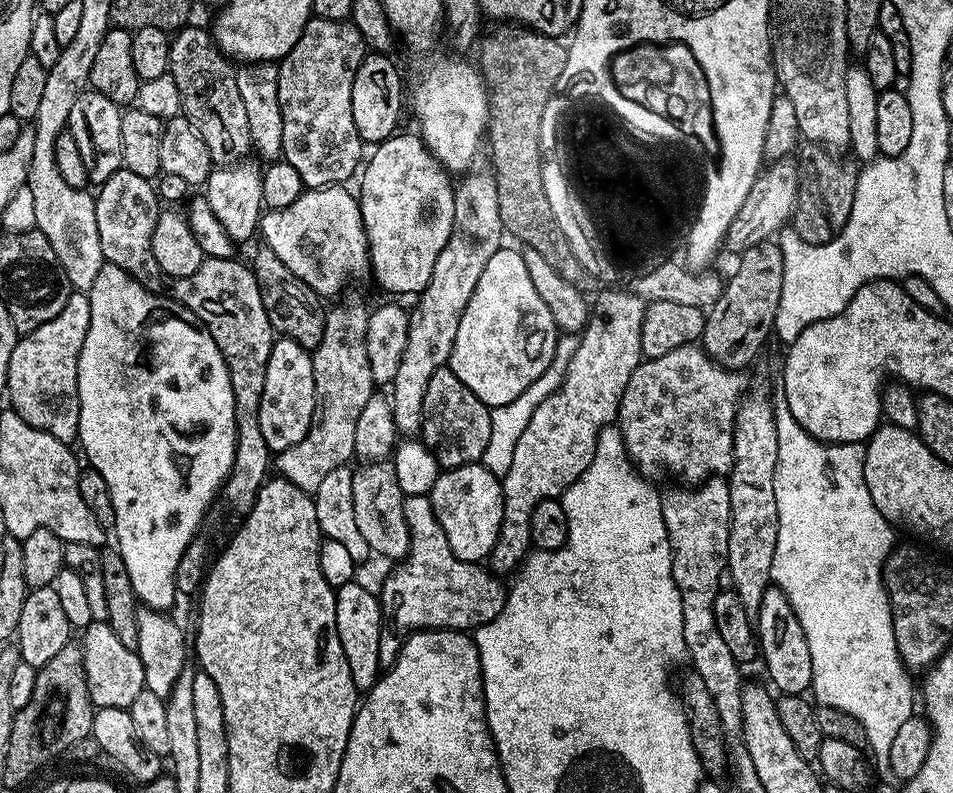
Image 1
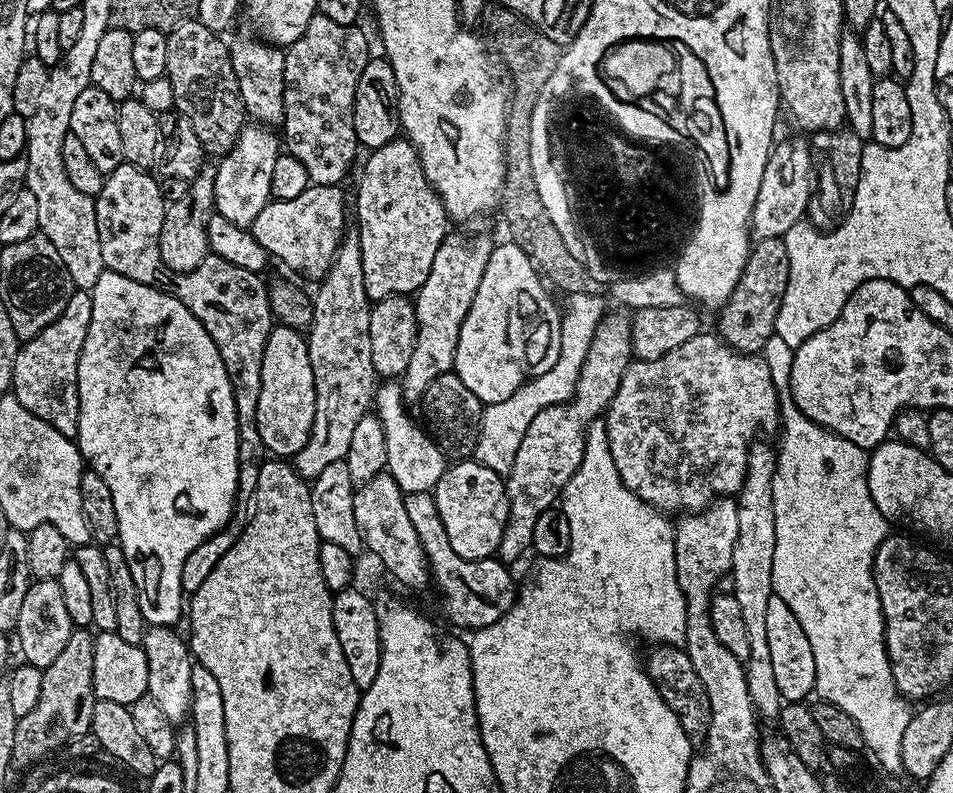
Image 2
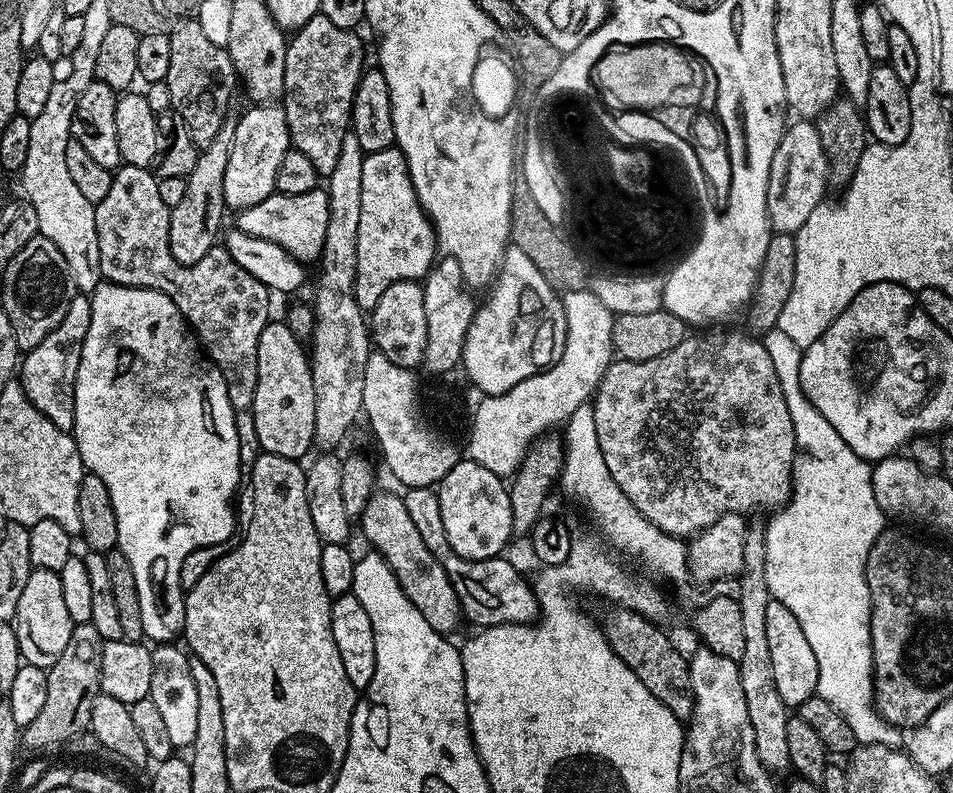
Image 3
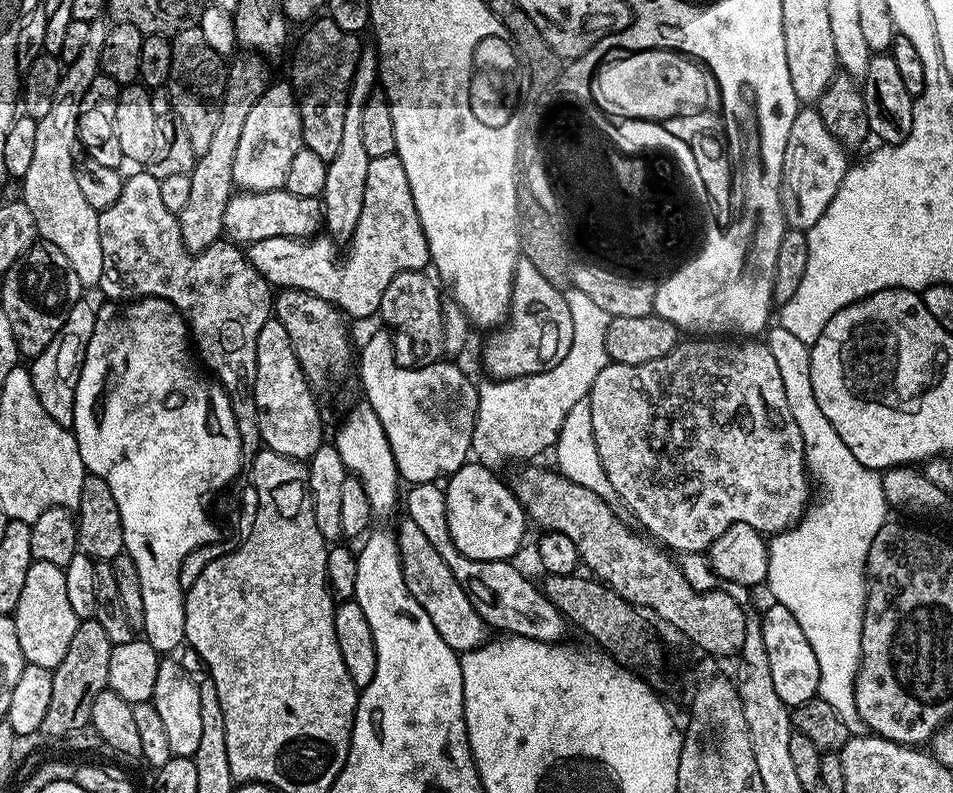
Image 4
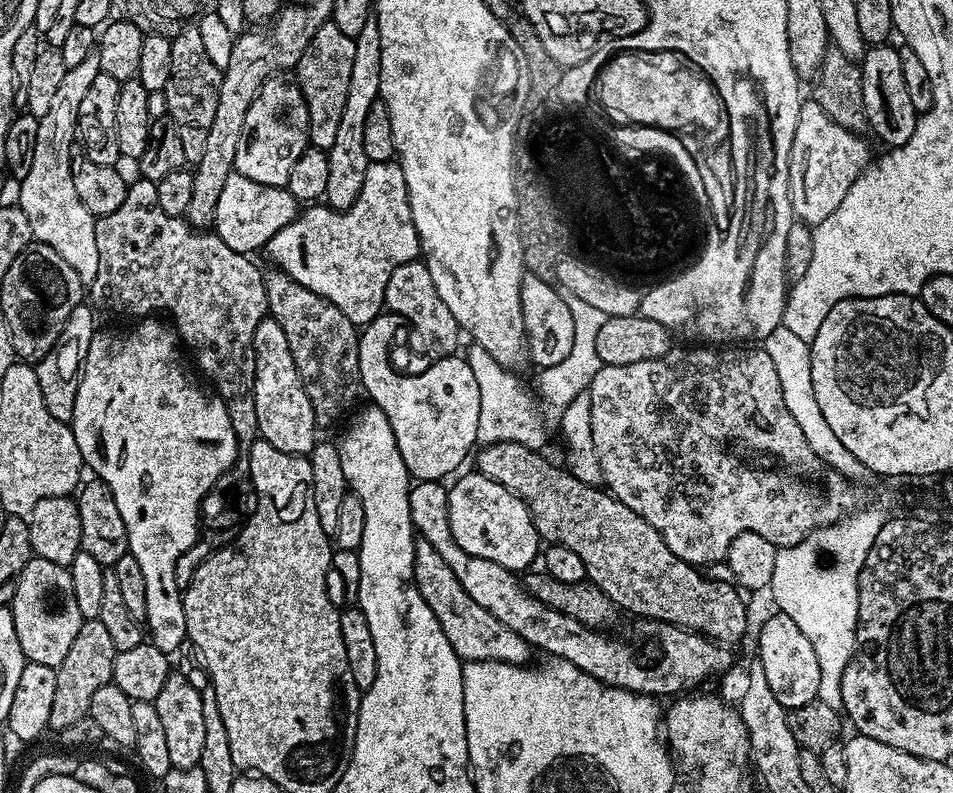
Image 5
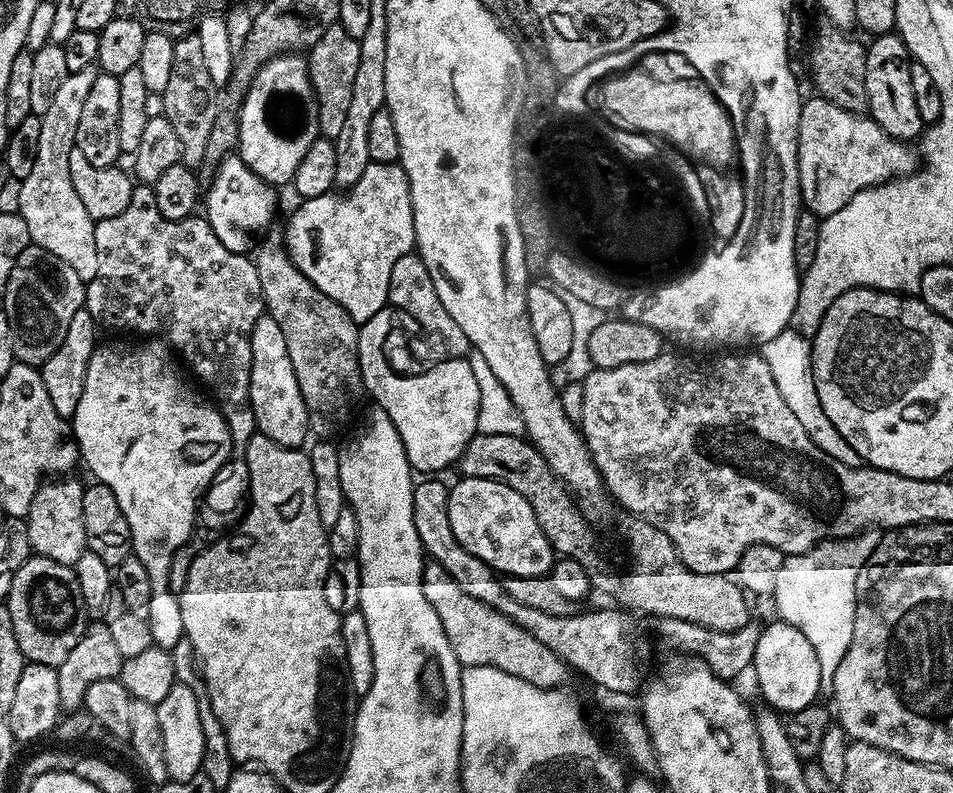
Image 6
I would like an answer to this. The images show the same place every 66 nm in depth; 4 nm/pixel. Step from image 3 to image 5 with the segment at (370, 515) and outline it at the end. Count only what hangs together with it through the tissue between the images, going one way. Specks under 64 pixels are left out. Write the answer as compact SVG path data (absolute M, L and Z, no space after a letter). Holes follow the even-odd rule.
M417 539L416 549L414 550L414 566L412 567L412 578L416 589L422 594L426 606L434 610L434 618L438 618L438 626L442 626L442 634L446 634L446 642L456 651L456 655L461 661L469 660L497 660L507 664L527 665L528 660L534 655L532 645L528 644L510 630L510 626L502 626L490 610L478 606L466 590L458 582L454 570L446 566L446 558L430 546L430 542Z

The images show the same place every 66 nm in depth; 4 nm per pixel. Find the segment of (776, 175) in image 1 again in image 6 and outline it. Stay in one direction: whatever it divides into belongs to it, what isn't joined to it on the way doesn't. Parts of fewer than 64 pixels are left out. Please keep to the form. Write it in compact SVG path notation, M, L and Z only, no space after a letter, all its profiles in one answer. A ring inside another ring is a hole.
M812 94L800 106L800 133L796 139L796 161L798 162L798 178L800 179L800 199L803 207L821 218L834 214L854 198L862 190L884 184L893 178L915 173L918 168L918 156L912 152L907 143L895 140L882 126L878 126L864 114L847 112L840 106L834 106L826 97Z

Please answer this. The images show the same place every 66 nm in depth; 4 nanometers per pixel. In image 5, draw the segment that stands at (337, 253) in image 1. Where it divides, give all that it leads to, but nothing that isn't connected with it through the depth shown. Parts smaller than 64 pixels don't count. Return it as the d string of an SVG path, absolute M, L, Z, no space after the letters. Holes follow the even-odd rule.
M235 170L226 178L226 186L222 186L222 195L218 198L216 223L214 231L217 236L230 246L230 250L238 250L245 254L256 254L263 249L282 230L282 226L290 226L298 215L298 201L288 193L287 187L275 188L262 182L254 182Z

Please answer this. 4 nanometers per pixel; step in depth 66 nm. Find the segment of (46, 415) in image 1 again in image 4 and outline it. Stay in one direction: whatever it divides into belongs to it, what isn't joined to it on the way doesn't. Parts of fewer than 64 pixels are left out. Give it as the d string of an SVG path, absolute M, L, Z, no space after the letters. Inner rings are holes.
M81 298L76 301L76 305L70 310L68 321L62 325L54 342L50 342L50 346L46 346L46 350L42 350L42 354L34 357L30 364L34 390L38 390L38 402L46 406L46 414L50 414L54 422L67 429L71 429L74 422L74 394L78 386L80 367L84 361L84 346L90 334L94 334L96 325L97 309L91 308L86 300Z

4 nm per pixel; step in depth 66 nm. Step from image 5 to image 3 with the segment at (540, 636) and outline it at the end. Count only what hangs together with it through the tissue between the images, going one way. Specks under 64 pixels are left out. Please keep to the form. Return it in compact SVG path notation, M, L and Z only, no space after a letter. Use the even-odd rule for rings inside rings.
M435 487L430 488L410 488L403 493L404 505L406 511L410 513L410 519L414 521L414 526L418 534L422 534L422 542L430 546L430 550L438 558L438 562L446 570L450 582L456 591L456 597L460 603L460 611L463 619L468 620L480 628L492 628L495 624L526 624L535 621L538 616L538 605L536 602L536 593L533 585L528 584L520 577L520 572L505 558L495 560L467 560L462 558L450 546L446 534L442 530L442 510L440 509L440 493Z

